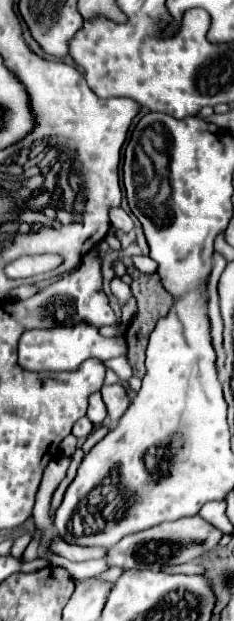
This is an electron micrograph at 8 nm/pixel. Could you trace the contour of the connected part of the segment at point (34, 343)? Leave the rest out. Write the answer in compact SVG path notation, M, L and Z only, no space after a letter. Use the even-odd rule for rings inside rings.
M87 321L77 325L59 325L51 329L29 329L19 339L21 367L29 371L75 371L85 359L111 359L127 355L123 337L103 337L99 329Z

